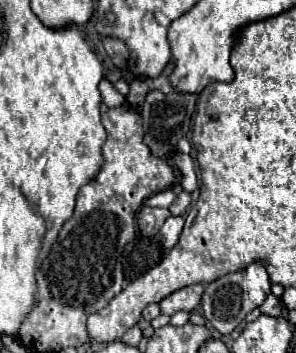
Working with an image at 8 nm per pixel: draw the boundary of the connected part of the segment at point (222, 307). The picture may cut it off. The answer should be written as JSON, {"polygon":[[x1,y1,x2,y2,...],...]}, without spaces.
{"polygon":[[254,262,234,274,226,274,214,282,210,282,204,290,202,296,202,308,204,308,204,318,212,328,216,328,220,334,230,334,238,324,242,324,244,316,258,308,266,296,270,294,270,280,268,272,260,262]]}

